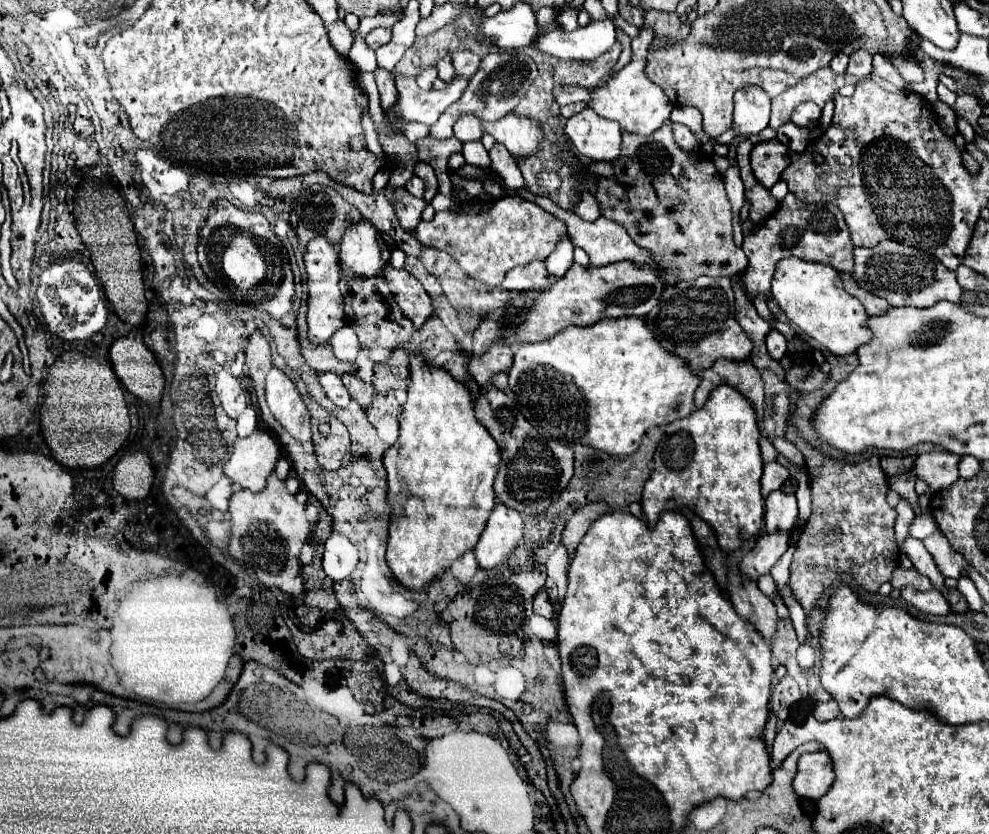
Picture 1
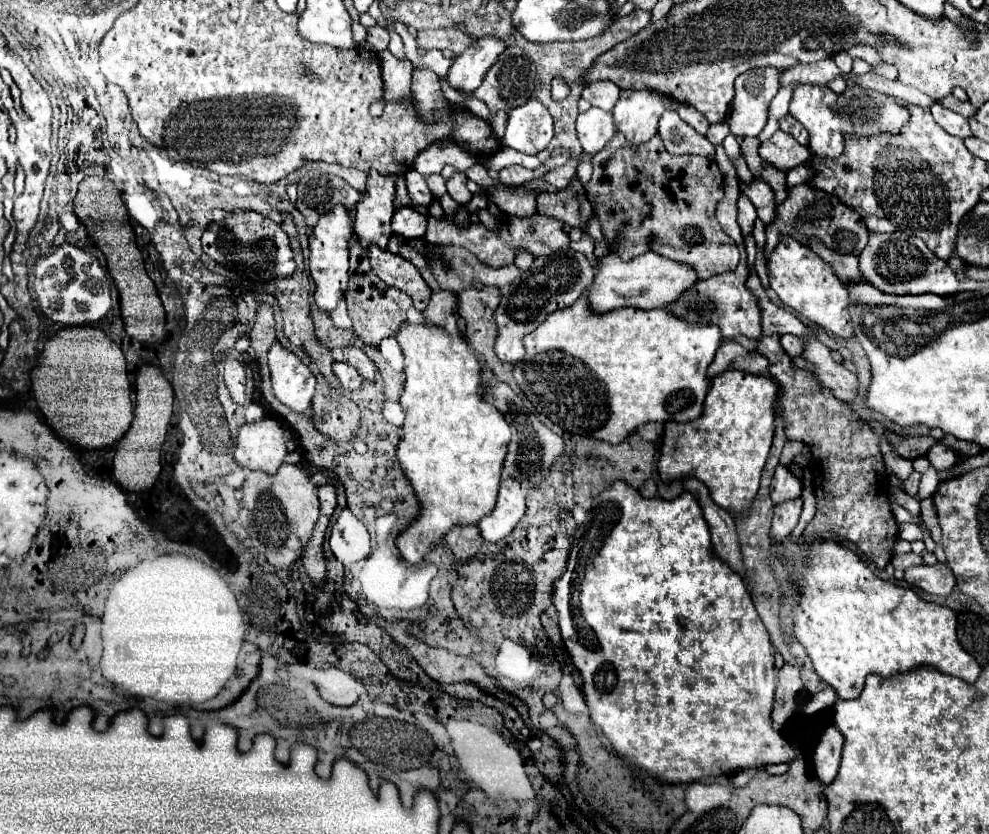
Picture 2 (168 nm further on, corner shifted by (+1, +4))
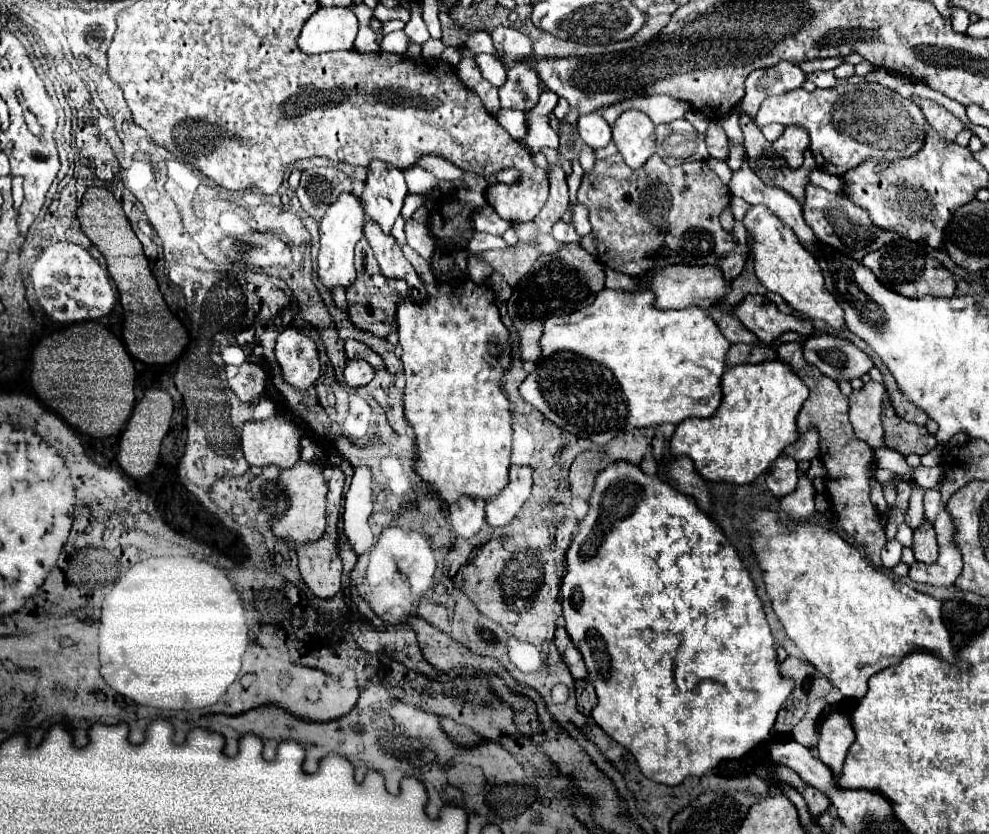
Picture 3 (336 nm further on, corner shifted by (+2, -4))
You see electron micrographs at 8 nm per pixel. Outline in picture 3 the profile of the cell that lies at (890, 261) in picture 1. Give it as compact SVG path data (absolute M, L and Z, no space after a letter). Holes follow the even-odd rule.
M895 240L863 258L863 266L871 268L873 274L879 278L881 284L887 288L907 296L907 298L921 298L921 296L943 296L951 298L955 294L955 278L953 274L935 258L931 258L921 244Z

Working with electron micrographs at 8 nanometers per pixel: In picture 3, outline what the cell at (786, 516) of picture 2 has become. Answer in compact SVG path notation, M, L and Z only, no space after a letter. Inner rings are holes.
M801 476L799 484L793 494L787 494L781 498L781 510L789 514L793 522L807 520L807 514L811 516L815 512L815 486L811 478Z

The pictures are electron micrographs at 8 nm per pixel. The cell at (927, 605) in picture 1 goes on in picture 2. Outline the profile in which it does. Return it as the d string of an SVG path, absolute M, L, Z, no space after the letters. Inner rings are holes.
M942 564L908 568L904 572L904 580L910 586L914 586L926 594L934 594L934 596L948 596L952 592L952 588L956 586L956 578L954 578L952 570Z

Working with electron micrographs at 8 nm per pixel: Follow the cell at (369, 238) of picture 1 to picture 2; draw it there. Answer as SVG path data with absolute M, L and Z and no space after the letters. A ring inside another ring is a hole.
M376 170L368 174L368 188L356 204L354 216L354 236L364 248L380 246L380 250L386 250L388 238L392 236L390 220L394 214L394 194L394 176L382 176Z

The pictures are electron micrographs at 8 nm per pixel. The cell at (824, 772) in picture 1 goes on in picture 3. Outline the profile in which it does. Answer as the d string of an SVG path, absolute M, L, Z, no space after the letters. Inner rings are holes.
M831 712L821 728L819 738L819 758L833 770L835 776L841 774L849 746L855 742L855 732L851 718L845 712Z

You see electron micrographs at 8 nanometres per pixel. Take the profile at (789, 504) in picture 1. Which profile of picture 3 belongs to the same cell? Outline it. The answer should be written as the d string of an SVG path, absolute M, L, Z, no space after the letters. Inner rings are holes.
M781 454L765 472L765 480L769 490L777 496L783 498L787 494L791 494L797 486L797 462L793 458L787 458L785 454Z

